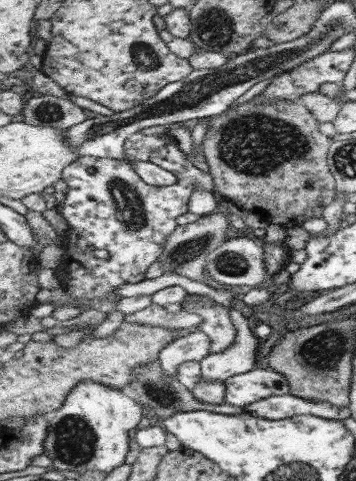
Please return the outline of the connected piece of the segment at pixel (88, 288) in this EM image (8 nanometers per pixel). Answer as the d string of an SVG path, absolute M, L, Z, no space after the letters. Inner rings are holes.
M143 133L131 135L126 144L124 160L84 156L79 162L67 168L64 181L70 191L58 210L67 220L70 229L63 235L64 243L61 247L65 250L65 256L58 269L67 291L79 301L107 299L121 301L123 296L115 294L117 289L126 284L139 284L147 280L149 268L166 252L166 243L171 242L171 234L175 234L175 230L178 230L179 218L190 212L189 206L197 191L216 190L213 173L205 172L190 162L185 150L177 145L175 138L169 133L161 136ZM130 160L154 163L175 174L178 182L172 186L151 186L137 174ZM101 248L111 252L111 258L97 258L93 252Z

